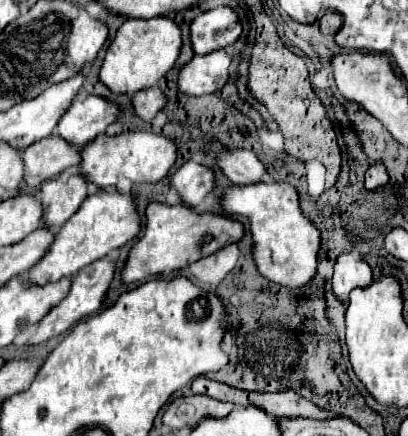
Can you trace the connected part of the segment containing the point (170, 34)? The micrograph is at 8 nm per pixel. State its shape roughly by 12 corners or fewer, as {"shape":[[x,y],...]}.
{"shape":[[170,17],[128,19],[100,81],[112,93],[154,87],[182,49]]}

